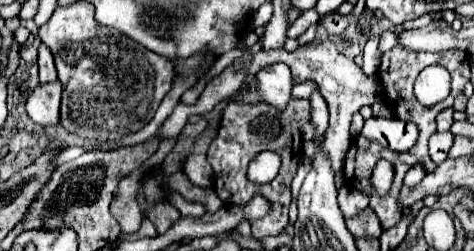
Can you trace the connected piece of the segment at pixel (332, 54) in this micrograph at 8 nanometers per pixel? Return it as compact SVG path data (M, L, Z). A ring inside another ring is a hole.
M326 39L322 45L302 45L298 51L294 53L288 53L284 49L280 51L260 51L254 55L252 59L252 65L248 67L248 73L250 75L256 75L258 69L262 69L264 65L270 65L270 63L286 63L290 65L292 78L294 83L301 83L307 79L312 79L318 83L320 87L320 93L322 97L326 99L329 110L329 125L326 129L326 135L322 135L322 141L316 143L316 141L304 141L302 143L302 149L304 149L304 155L314 155L316 151L322 151L328 159L330 159L330 165L332 165L332 171L338 173L342 171L342 163L344 163L344 157L346 157L346 151L352 143L352 135L350 135L350 123L352 123L352 115L362 107L362 105L374 105L377 101L380 101L380 93L382 93L382 87L378 83L378 77L376 75L364 75L364 71L352 61L348 59L346 55L342 55L338 51L338 45L332 41L332 39Z

